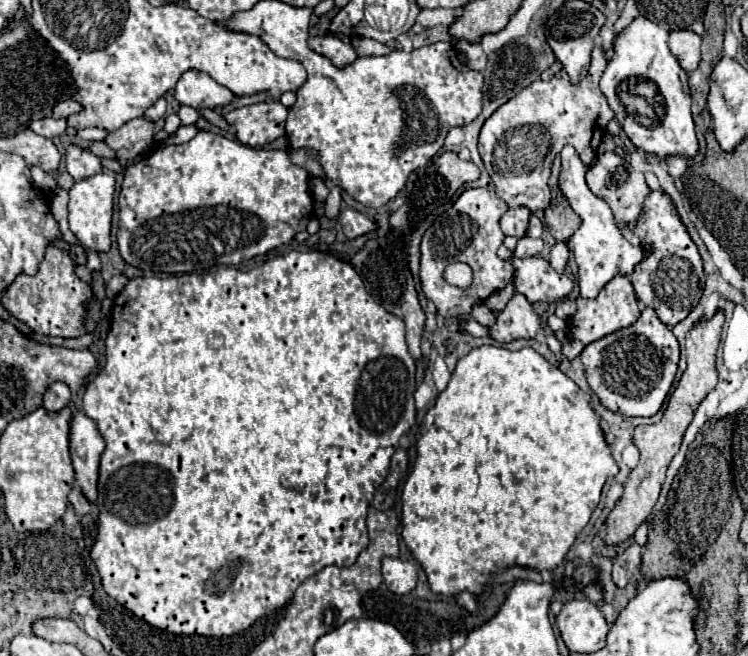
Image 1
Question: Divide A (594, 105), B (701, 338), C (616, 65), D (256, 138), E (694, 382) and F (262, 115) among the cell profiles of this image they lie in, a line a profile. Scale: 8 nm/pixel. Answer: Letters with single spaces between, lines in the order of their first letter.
A
B E
C
D F

